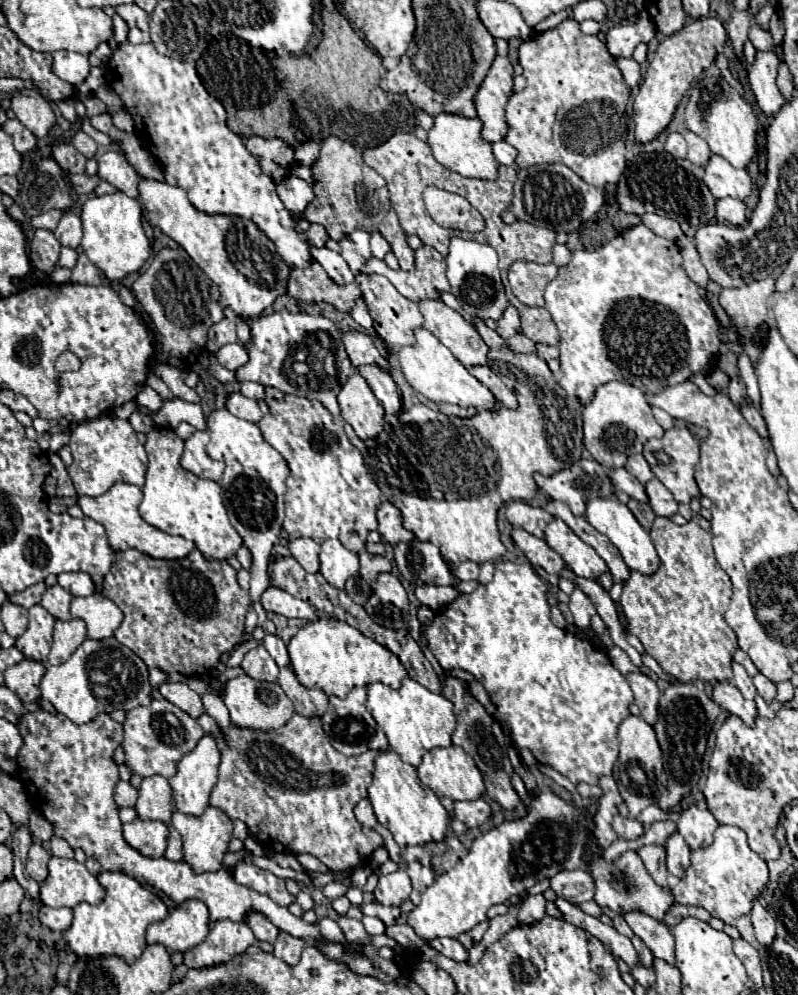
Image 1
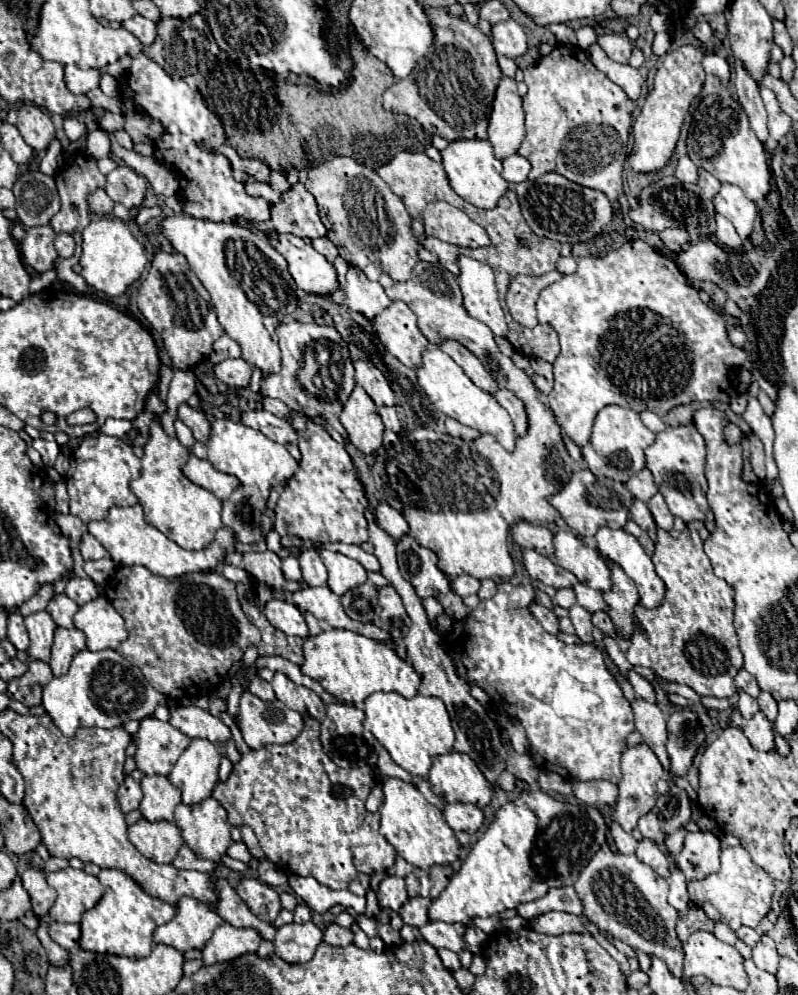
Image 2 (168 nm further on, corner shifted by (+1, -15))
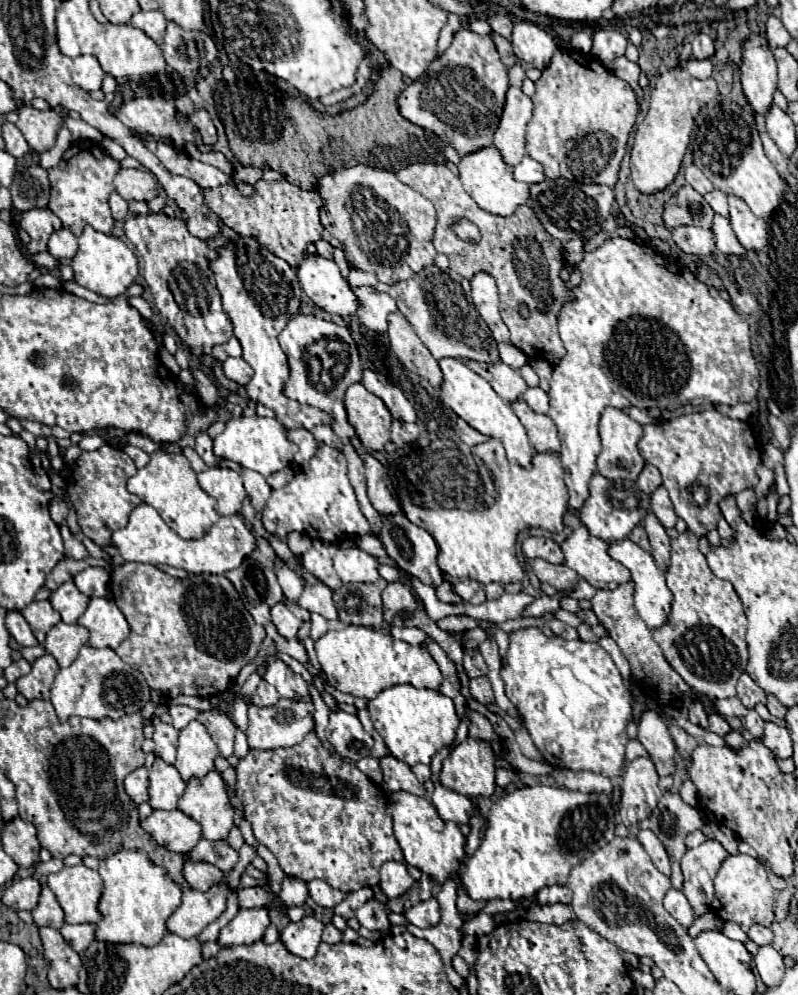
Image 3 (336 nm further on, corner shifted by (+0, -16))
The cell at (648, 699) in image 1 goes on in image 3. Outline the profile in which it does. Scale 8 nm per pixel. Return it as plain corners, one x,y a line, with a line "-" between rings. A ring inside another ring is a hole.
648,710
642,714
640,724
638,724
638,740
648,750
658,774
660,776
674,776
676,748
674,748
672,736
668,732
668,726
664,724
664,720
656,712

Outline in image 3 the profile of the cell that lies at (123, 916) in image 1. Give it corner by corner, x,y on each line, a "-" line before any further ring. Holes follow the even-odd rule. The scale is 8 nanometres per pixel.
120,850
100,860
98,872
104,880
100,898
100,912
104,916
98,922
96,940
112,944
158,944
166,934
166,920
182,900
182,888
168,876
168,870
154,864
142,850

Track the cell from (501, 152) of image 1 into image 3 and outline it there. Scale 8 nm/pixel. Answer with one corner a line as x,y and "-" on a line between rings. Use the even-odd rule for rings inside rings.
524,156
524,160
514,168
514,178
520,182
526,182
526,184
538,184
538,182
546,180
542,164
538,164
530,156

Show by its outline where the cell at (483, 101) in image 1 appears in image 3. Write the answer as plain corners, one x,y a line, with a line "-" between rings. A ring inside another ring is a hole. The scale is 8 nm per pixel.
516,86
508,88
504,112
494,134
494,146
506,164
516,166
526,156
526,124
532,118
532,100

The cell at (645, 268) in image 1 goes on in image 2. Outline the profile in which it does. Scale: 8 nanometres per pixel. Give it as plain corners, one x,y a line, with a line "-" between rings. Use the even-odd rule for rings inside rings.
641,239
627,241
605,257
577,259
577,271
573,275
563,275
561,281
541,291
537,317
539,323
551,325
561,341
561,353
553,363
555,385
547,395
547,403
563,431
577,445
589,441
595,415
611,403
637,413
649,409
663,417
673,407
695,399
731,401
735,389
729,381
729,371
747,361
747,353
731,345
723,315
699,299
699,293
669,257

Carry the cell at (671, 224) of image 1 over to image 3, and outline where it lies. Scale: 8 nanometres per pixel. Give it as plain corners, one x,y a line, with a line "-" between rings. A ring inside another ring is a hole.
678,226
674,228
674,242
686,254
696,256
712,256
716,250
714,232
698,226

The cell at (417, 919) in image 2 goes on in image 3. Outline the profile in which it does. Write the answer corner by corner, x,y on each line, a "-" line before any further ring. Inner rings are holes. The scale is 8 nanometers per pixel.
436,898
424,900
416,906
412,906
410,910
406,910
404,914
408,918
410,924
418,926
418,928
432,928
440,922
440,904

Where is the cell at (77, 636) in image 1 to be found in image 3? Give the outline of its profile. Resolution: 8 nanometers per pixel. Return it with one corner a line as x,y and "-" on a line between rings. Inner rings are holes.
58,622
48,630
44,648
48,654
52,654
58,660
60,668
66,668
76,660
78,650
84,644
88,644
88,638
90,638
90,632
84,626

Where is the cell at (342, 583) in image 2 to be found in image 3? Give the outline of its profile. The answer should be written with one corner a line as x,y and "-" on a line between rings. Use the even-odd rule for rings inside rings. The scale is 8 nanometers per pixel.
358,546
338,548
334,568
342,582
374,582
380,578
378,560

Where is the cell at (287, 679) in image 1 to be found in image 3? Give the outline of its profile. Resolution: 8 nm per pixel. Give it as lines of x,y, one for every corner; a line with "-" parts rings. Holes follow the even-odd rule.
274,660
266,674
264,680
268,684
272,684
280,696
284,698
292,698
292,700
310,700
310,692
308,692
308,684
304,682
304,678
296,672
292,672
292,668
288,664
284,664
282,660

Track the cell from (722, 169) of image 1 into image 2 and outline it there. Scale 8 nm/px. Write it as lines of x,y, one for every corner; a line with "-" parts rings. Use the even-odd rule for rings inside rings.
723,183
717,195
713,197
713,205
717,213
725,215
735,225
741,239
749,237
757,217
757,207
751,199
745,197
745,193
737,185

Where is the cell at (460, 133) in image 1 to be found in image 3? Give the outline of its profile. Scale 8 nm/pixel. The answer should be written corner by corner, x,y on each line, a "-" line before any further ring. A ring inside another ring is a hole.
488,146
478,152
472,152
468,156
462,156
458,170
460,170
460,180
462,180
464,190
486,212
492,212
498,216
510,216
518,206
522,206
530,200
530,186
514,180
514,176
512,176
514,168
502,160
502,154
494,146

